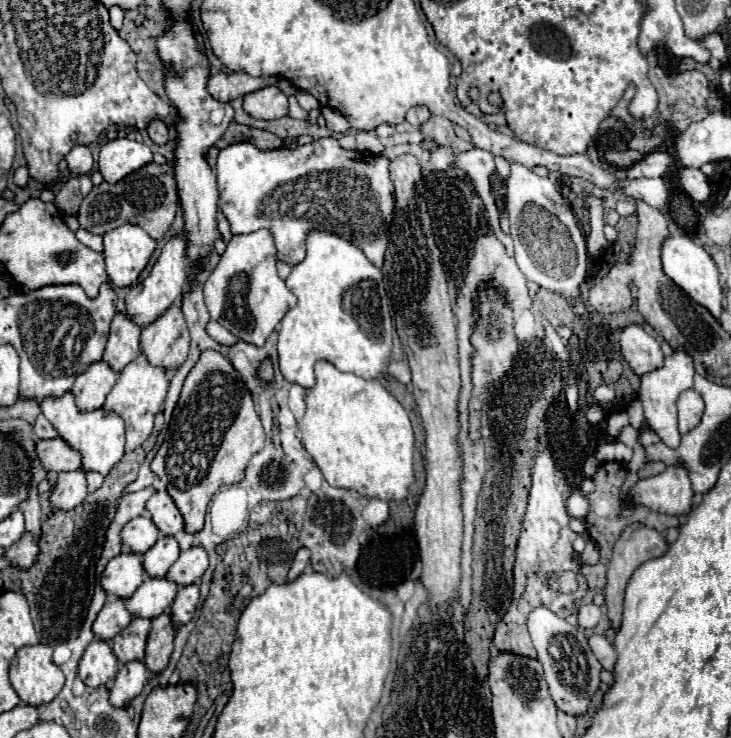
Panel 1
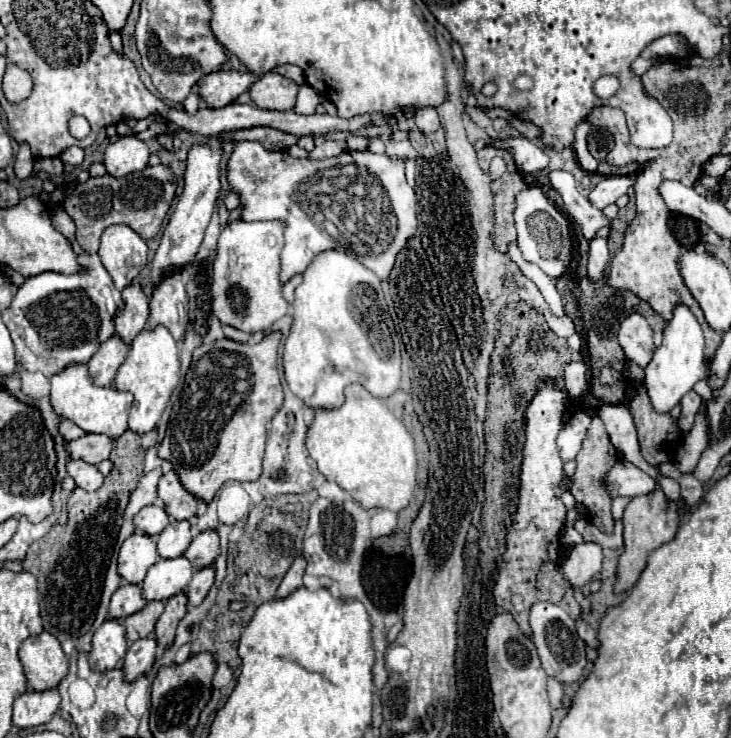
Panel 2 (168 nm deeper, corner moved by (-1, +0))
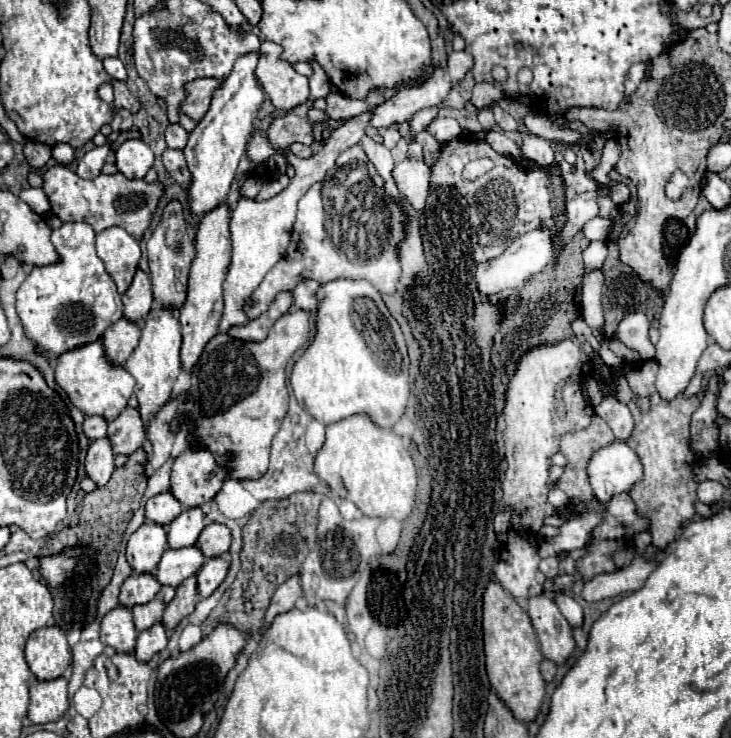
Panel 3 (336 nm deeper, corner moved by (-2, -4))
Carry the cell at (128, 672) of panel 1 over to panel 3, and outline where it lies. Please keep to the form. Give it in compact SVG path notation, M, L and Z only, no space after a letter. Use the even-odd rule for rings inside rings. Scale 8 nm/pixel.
M154 624L152 628L138 634L134 656L138 656L138 660L142 660L142 662L150 662L154 654L158 654L166 648L166 644L168 644L168 638L166 638L164 626Z

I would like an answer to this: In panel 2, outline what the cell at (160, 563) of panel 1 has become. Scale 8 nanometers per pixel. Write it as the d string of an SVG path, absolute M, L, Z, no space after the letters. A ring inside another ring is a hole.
M171 520L169 526L157 536L157 550L161 558L181 556L191 544L191 524L189 520Z

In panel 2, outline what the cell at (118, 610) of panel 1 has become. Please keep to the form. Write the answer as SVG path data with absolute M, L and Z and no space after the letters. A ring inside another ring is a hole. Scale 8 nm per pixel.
M121 584L111 598L109 616L117 616L117 620L123 620L125 616L139 612L145 604L147 600L143 598L141 584Z

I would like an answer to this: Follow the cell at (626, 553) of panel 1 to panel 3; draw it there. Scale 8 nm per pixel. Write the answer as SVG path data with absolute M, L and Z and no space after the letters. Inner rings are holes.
M654 360L644 362L644 366L638 366L634 370L626 372L626 380L636 396L648 396L650 398L650 412L640 414L636 402L628 402L628 408L634 416L634 432L628 440L628 446L634 448L638 454L642 466L644 466L644 478L634 484L630 490L630 496L636 504L636 512L650 522L650 536L652 546L656 550L666 550L668 544L674 542L676 532L682 528L686 520L694 516L694 502L696 502L696 482L692 478L692 466L694 452L690 450L690 416L700 406L700 400L696 396L684 398L682 394L676 396L672 402L664 402L660 394L654 388L658 364Z

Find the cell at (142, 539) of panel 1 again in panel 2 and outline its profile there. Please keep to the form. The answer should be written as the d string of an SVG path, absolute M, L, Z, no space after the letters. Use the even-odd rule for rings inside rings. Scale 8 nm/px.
M161 502L141 508L139 514L135 516L135 528L141 532L149 532L149 536L159 534L167 524L169 524L169 516Z

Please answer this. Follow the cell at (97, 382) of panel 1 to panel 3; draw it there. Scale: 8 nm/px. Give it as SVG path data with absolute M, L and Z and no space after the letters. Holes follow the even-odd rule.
M120 318L116 324L112 324L102 336L106 356L110 356L114 364L124 364L138 346L138 340L140 340L138 324L128 322L126 318Z

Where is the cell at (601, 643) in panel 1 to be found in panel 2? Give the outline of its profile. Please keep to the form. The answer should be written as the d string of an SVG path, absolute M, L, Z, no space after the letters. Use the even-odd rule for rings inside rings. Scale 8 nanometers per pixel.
M577 616L577 618L575 618L575 626L577 626L579 636L581 636L591 648L597 648L597 632L587 624L587 620L585 620L583 616Z

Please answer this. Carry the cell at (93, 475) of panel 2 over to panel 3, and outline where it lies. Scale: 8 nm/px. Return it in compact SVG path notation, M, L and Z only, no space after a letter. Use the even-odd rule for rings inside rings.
M106 438L94 440L90 444L86 462L84 462L84 470L86 470L86 476L96 482L96 486L104 486L110 480L114 472L114 454Z

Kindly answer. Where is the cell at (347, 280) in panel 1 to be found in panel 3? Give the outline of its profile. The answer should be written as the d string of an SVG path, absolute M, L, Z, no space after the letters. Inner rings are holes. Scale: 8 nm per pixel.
M338 278L322 284L316 292L316 336L304 354L296 360L290 384L298 404L324 426L348 418L352 414L368 414L378 426L392 428L402 416L408 386L408 352L398 322L390 316L380 292L368 280Z

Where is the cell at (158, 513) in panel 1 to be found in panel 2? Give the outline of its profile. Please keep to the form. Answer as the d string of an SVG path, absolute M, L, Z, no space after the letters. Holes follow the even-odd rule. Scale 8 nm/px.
M169 470L159 480L159 498L165 502L165 510L175 520L189 520L199 508L199 498L185 490L175 470Z

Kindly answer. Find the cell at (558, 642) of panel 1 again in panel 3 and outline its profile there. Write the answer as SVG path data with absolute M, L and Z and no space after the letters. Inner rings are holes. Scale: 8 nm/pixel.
M544 594L528 600L528 616L536 630L542 656L554 664L564 664L576 650L572 628L558 610L556 602Z

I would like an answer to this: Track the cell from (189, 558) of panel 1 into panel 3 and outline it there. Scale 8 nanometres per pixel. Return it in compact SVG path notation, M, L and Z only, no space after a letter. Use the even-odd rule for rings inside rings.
M208 524L198 540L196 540L196 548L202 550L202 554L206 558L214 558L214 556L226 556L228 548L230 548L230 530L224 524Z

